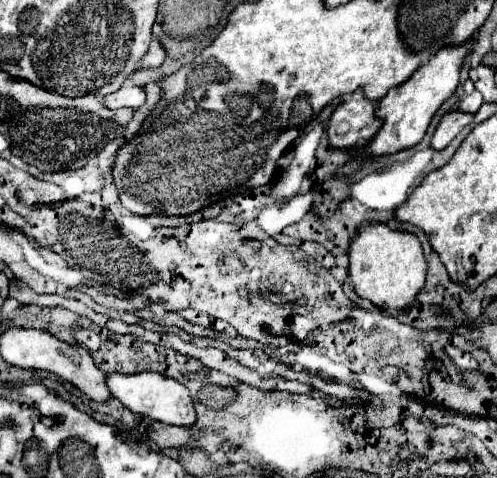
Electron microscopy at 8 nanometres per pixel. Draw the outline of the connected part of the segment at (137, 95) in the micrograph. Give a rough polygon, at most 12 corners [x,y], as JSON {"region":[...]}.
{"region":[[123,85],[105,97],[109,109],[145,103],[145,91],[137,85]]}

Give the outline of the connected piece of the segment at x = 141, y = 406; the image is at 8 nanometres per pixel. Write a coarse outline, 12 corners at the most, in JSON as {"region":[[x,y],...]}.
{"region":[[155,371],[105,373],[127,409],[193,425],[189,391]]}

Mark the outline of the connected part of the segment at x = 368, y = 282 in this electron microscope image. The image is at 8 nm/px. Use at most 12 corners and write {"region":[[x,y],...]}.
{"region":[[369,223],[351,239],[355,293],[411,307],[427,263],[413,233]]}

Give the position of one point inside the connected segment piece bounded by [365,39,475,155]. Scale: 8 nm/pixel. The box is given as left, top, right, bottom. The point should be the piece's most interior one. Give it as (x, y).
(407, 109)

